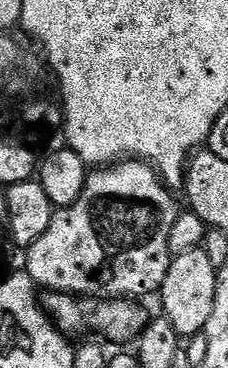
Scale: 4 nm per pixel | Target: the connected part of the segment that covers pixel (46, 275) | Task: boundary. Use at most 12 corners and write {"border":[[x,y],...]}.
{"border":[[138,157],[86,176],[25,252],[39,288],[161,292],[175,192]]}

